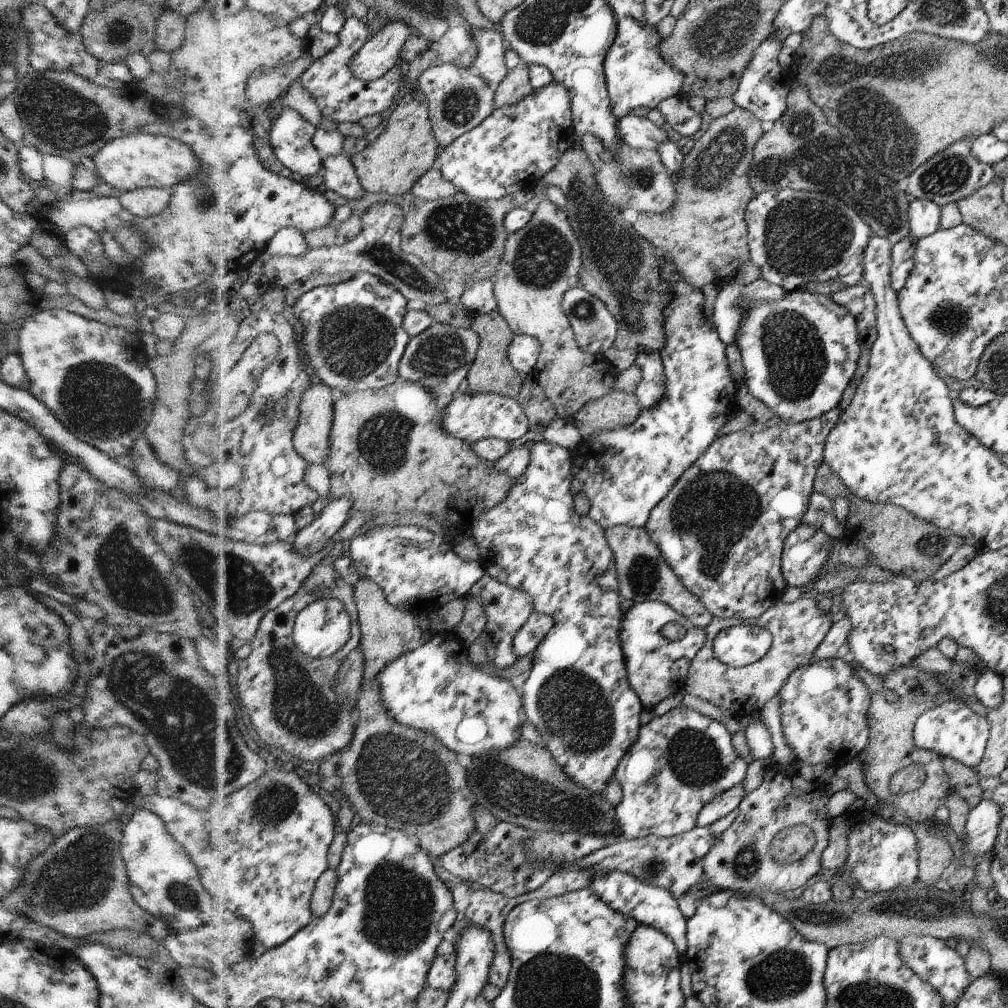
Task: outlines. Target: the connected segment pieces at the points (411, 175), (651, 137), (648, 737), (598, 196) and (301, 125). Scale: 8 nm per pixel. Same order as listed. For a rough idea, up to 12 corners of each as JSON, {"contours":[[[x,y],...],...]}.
{"contours":[[[424,91],[352,158],[367,193],[412,191],[441,142]],[[648,117],[619,118],[619,133],[632,149],[668,141]],[[681,704],[614,774],[623,839],[694,829],[746,778],[730,732]],[[569,148],[537,183],[564,192],[579,284],[616,317],[613,346],[660,351],[663,260]],[[284,109],[268,130],[285,166],[322,174],[318,128],[299,110]]]}

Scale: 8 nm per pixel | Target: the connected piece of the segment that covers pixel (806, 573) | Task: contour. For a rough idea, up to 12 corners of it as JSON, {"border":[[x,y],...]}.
{"border":[[800,523],[784,541],[788,587],[812,582],[832,552],[817,526]]}

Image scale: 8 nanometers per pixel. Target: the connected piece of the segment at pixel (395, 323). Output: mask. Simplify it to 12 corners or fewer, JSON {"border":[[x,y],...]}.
{"border":[[360,271],[293,310],[337,395],[401,377],[407,296]]}

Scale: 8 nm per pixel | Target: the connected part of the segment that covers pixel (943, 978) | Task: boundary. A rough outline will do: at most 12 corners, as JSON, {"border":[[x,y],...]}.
{"border":[[926,935],[900,939],[910,970],[945,1006],[970,984],[964,952]]}

